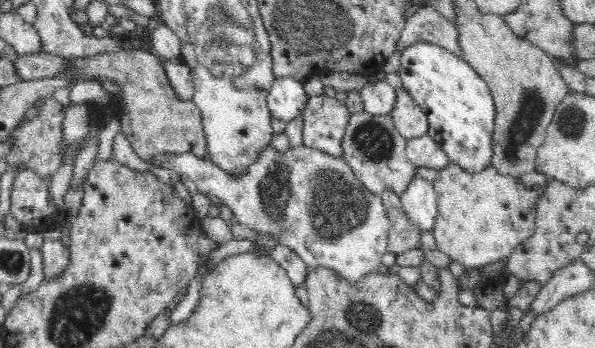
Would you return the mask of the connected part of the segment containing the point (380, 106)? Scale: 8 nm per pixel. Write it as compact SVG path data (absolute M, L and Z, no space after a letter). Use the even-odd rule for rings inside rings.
M384 77L367 82L360 94L364 110L374 115L390 113L397 98L396 89Z

